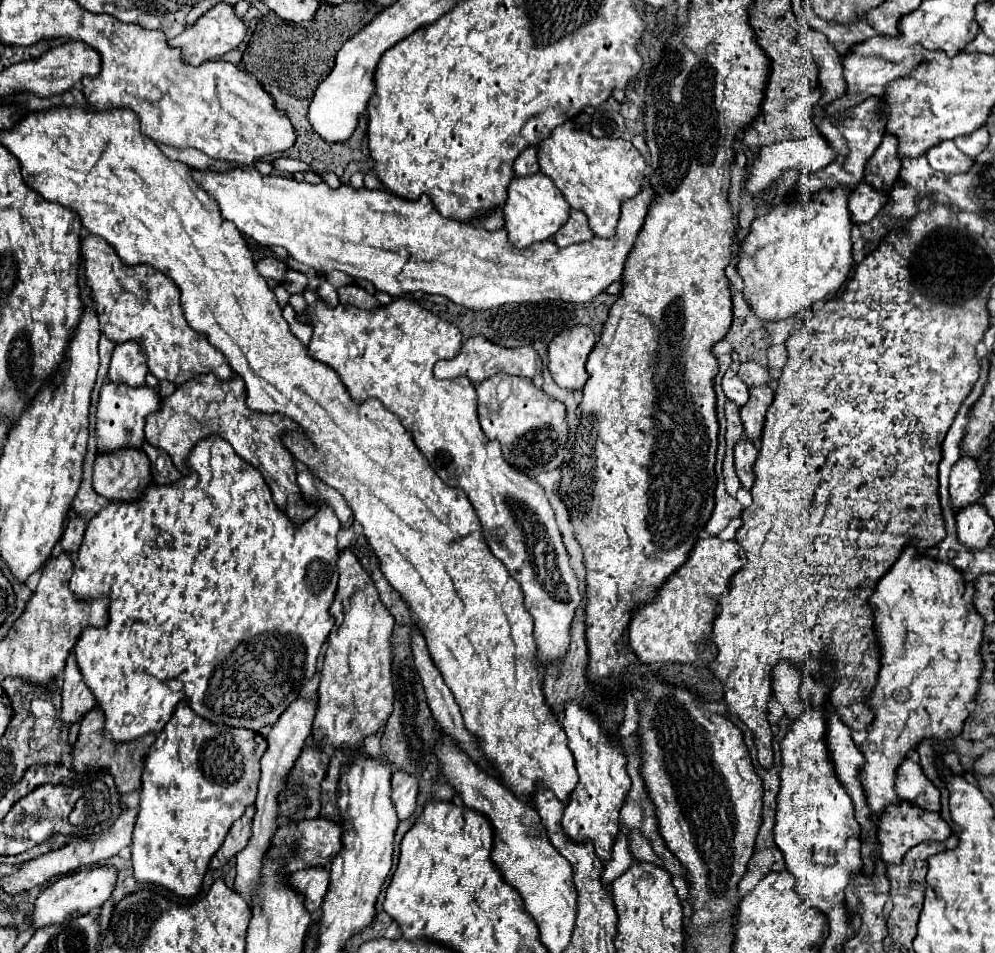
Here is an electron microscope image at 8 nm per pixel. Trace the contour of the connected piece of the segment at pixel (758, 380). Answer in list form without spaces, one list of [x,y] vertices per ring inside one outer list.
[[[741,363],[739,367],[739,377],[745,381],[747,387],[757,387],[757,385],[767,385],[769,383],[769,371],[761,367],[759,363]]]

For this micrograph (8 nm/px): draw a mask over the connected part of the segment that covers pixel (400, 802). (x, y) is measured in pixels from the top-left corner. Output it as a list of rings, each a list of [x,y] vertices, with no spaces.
[[[395,771],[391,777],[391,801],[399,821],[409,819],[415,813],[417,799],[417,779],[405,771]]]

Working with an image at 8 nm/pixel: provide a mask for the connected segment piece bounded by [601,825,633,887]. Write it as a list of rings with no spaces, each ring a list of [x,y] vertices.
[[[621,825],[621,833],[613,845],[613,857],[611,861],[605,865],[603,873],[601,873],[601,879],[603,879],[603,885],[609,887],[619,875],[623,875],[629,865],[633,863],[633,857],[629,855],[629,843],[627,843],[627,835],[629,835],[629,829],[625,825]]]

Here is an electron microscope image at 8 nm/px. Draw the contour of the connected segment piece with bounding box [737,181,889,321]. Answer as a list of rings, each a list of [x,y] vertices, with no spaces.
[[[865,181],[859,183],[859,187],[855,187],[855,191],[851,191],[849,195],[849,203],[847,203],[847,195],[849,191],[843,191],[843,187],[837,187],[831,193],[823,193],[819,191],[819,195],[815,195],[811,201],[807,203],[781,203],[775,205],[769,213],[757,217],[751,223],[751,231],[745,237],[741,251],[739,251],[739,263],[737,263],[737,271],[743,279],[743,299],[749,303],[751,311],[761,319],[761,321],[779,321],[779,319],[787,319],[793,317],[795,313],[811,307],[813,303],[825,299],[827,295],[837,295],[849,275],[851,263],[853,263],[853,243],[851,243],[851,229],[853,223],[861,225],[871,221],[873,217],[877,217],[877,213],[885,207],[889,195],[883,195],[881,191],[875,191],[873,187],[869,187]]]

